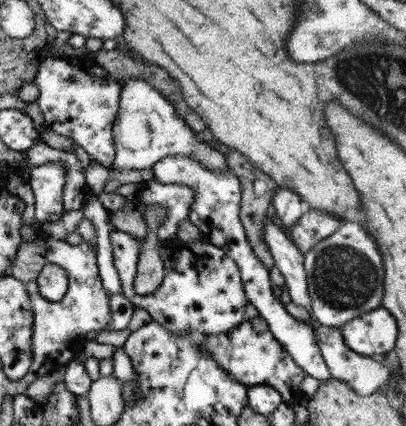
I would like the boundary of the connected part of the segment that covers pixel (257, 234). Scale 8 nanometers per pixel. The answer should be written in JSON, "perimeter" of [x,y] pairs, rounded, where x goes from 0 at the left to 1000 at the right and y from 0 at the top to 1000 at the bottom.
{"perimeter":[[[564,347],[557,383],[594,425],[591,509],[611,554],[608,563],[643,615],[665,634],[677,620],[672,599],[650,566],[650,526],[667,519],[658,512],[658,488],[670,479],[672,444],[682,441],[680,427],[660,408],[648,408],[603,364],[586,359],[579,350]]]}

